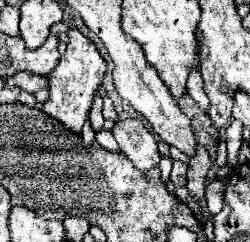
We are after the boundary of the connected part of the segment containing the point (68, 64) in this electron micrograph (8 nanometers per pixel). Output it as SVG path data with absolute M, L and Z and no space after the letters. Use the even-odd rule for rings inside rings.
M71 28L67 32L67 36L69 36L67 50L61 56L59 64L49 74L49 94L51 94L51 98L49 98L49 102L43 104L43 112L47 112L49 116L53 116L61 124L65 124L71 132L81 134L81 126L85 124L85 120L89 116L89 110L91 110L91 104L93 104L93 94L101 86L103 74L107 70L107 62L99 54L97 46L89 38L85 38L77 28Z

